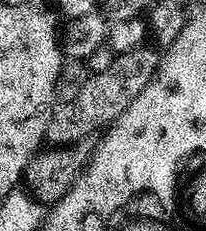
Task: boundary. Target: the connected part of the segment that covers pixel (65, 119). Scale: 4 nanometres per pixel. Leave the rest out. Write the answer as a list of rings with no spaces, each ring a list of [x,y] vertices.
[[[142,45],[130,52],[117,54],[115,61],[111,61],[111,66],[103,73],[90,74],[87,85],[79,89],[72,101],[60,101],[54,106],[47,121],[45,143],[54,148],[67,147],[70,143],[104,132],[110,123],[125,112],[127,105],[131,105],[131,101],[135,101],[135,97],[139,97],[139,93],[147,89],[159,69],[161,56],[162,52],[156,46]]]

